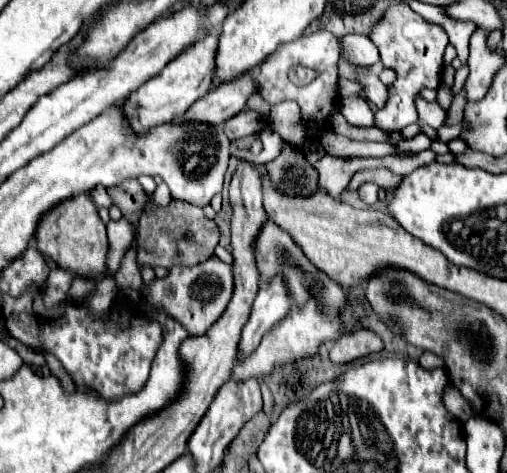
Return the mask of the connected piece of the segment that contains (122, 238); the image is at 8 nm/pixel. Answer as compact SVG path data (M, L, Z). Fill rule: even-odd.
M126 217L118 219L118 221L110 221L108 225L108 257L106 257L106 275L108 277L114 277L116 271L120 269L120 263L126 255L126 251L130 249L132 241L134 241L134 223Z

